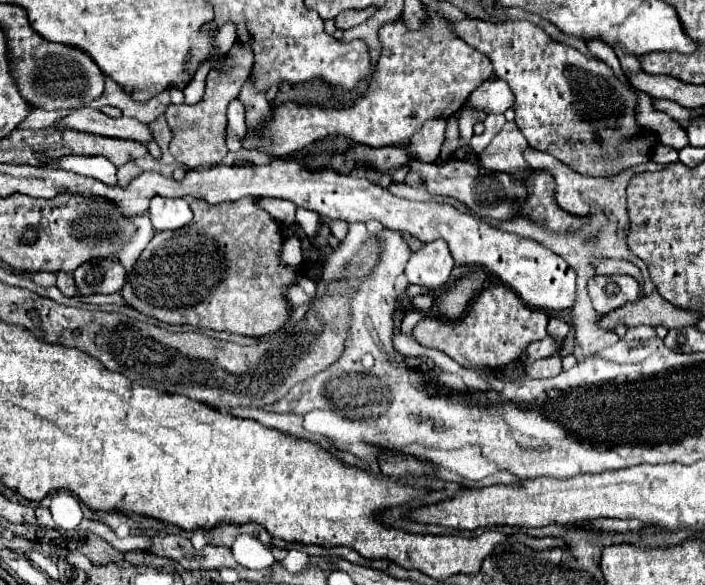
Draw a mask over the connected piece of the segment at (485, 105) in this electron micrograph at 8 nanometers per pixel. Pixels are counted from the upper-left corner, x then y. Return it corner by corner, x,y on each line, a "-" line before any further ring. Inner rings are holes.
496,79
496,81
484,81
480,89
476,89
470,99
470,107
480,107
488,113
504,113
514,105
514,95
508,87
508,83

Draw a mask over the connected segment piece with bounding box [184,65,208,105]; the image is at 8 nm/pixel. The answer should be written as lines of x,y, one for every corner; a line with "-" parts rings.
204,65
204,67
200,69
200,73
196,73
196,75
194,75
192,83
184,89
184,103
186,103
186,105
196,105
198,101
202,101
206,75
208,75
208,67

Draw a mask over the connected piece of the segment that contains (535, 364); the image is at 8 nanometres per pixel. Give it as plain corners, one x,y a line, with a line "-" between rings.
556,353
548,359
532,361
524,369
532,379
548,379
548,377
556,377
556,375
562,373
562,361
560,361
560,355

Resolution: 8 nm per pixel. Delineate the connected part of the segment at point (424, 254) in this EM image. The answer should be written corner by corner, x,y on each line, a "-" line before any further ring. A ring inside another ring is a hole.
444,241
426,243
422,249
412,253
406,263
406,277
414,285
426,285
430,289
440,289
448,283
454,269
454,259

